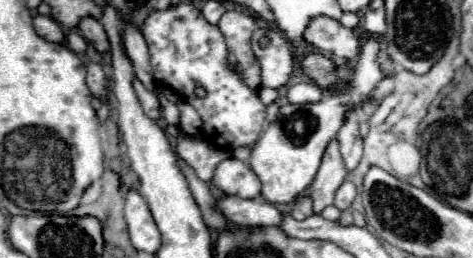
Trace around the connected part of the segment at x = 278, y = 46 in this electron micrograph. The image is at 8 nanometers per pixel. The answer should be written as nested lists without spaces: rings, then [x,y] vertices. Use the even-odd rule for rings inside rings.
[[[259,28],[253,32],[251,44],[261,64],[261,86],[285,86],[293,72],[293,52],[281,32],[271,28]]]

